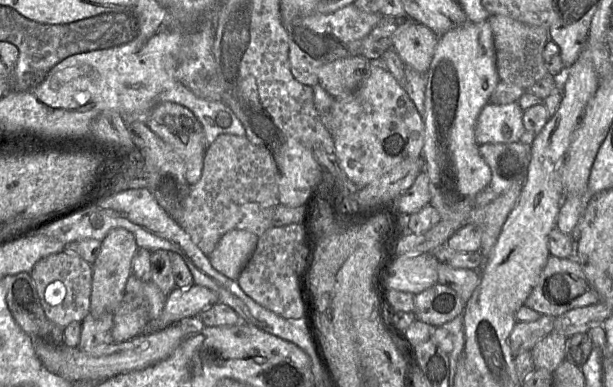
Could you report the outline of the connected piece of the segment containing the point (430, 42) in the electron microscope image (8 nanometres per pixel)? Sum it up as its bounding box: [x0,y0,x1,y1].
[392,19,438,74]

